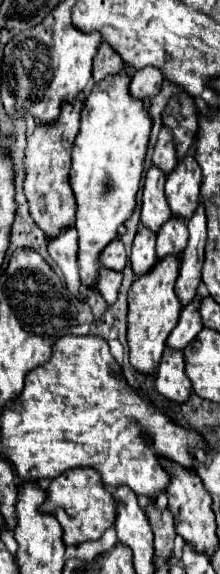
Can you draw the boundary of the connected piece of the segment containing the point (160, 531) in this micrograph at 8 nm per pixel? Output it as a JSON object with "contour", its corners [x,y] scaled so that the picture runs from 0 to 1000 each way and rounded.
{"contour":[[[691,878],[673,885],[673,906],[682,906],[682,916],[700,923],[700,958],[709,958],[709,972],[718,969],[782,972],[791,934],[800,934],[800,920],[791,920],[782,895],[764,889],[709,889],[700,878]]]}

